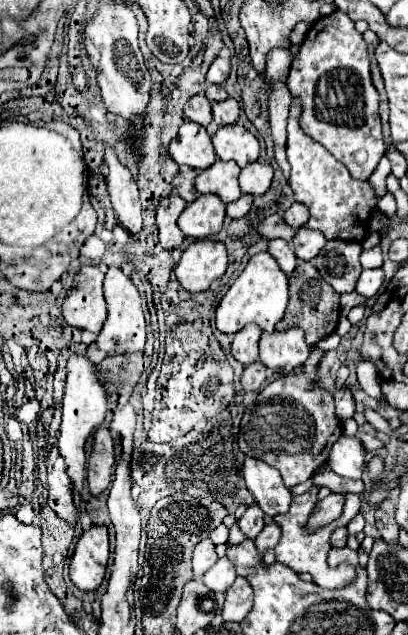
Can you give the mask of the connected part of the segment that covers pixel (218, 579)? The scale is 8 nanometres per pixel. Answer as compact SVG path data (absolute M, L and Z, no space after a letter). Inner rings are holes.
M222 557L218 559L218 563L214 563L206 573L204 573L204 585L210 591L226 591L236 579L236 571L234 565Z

